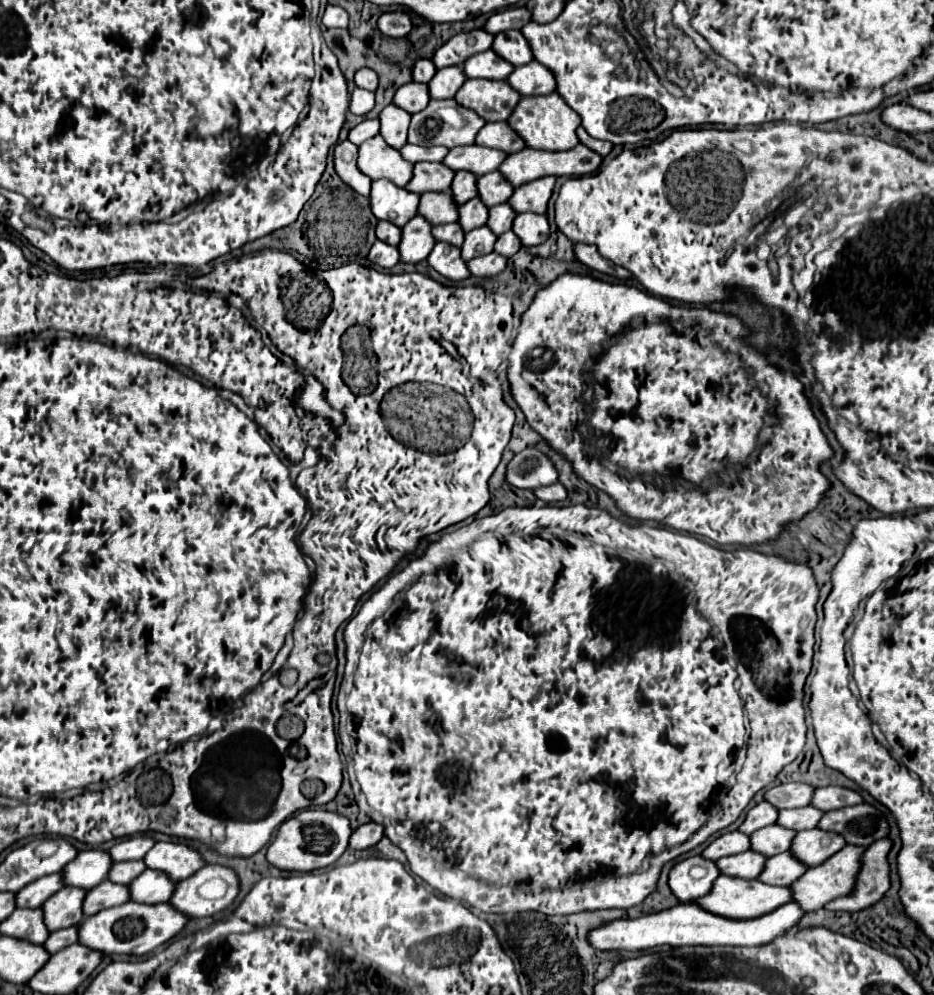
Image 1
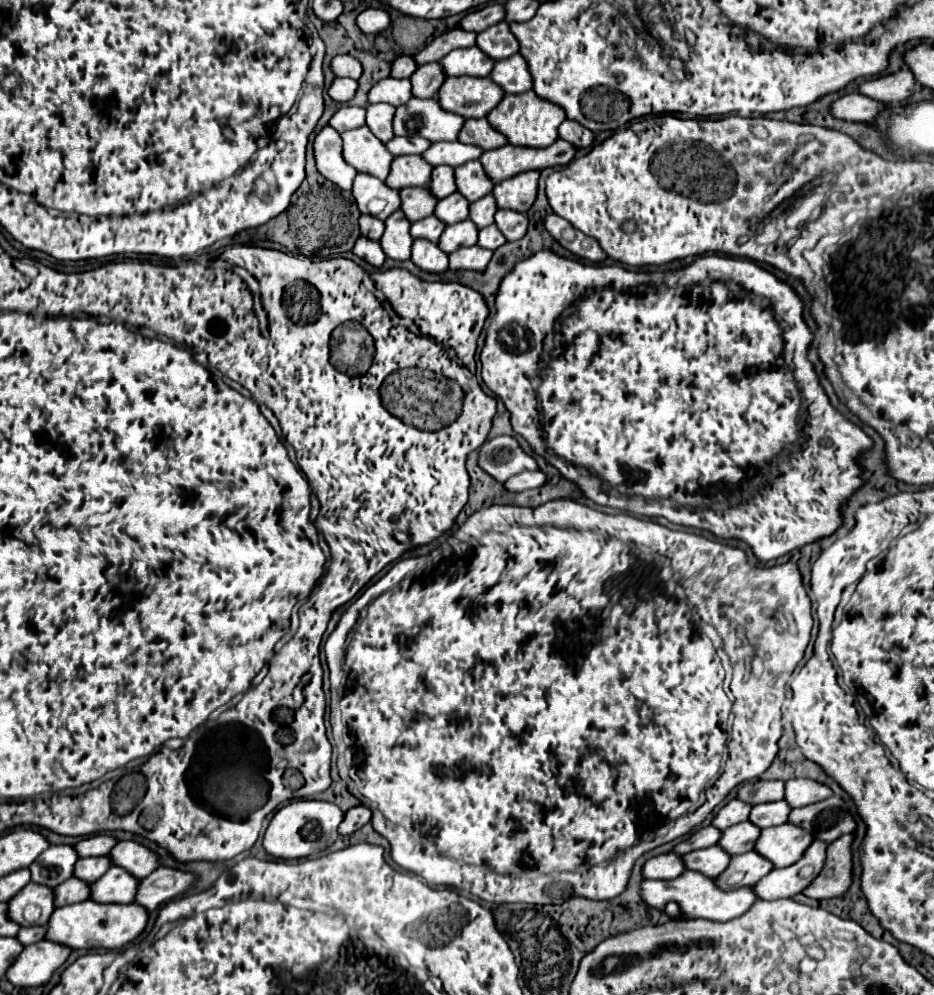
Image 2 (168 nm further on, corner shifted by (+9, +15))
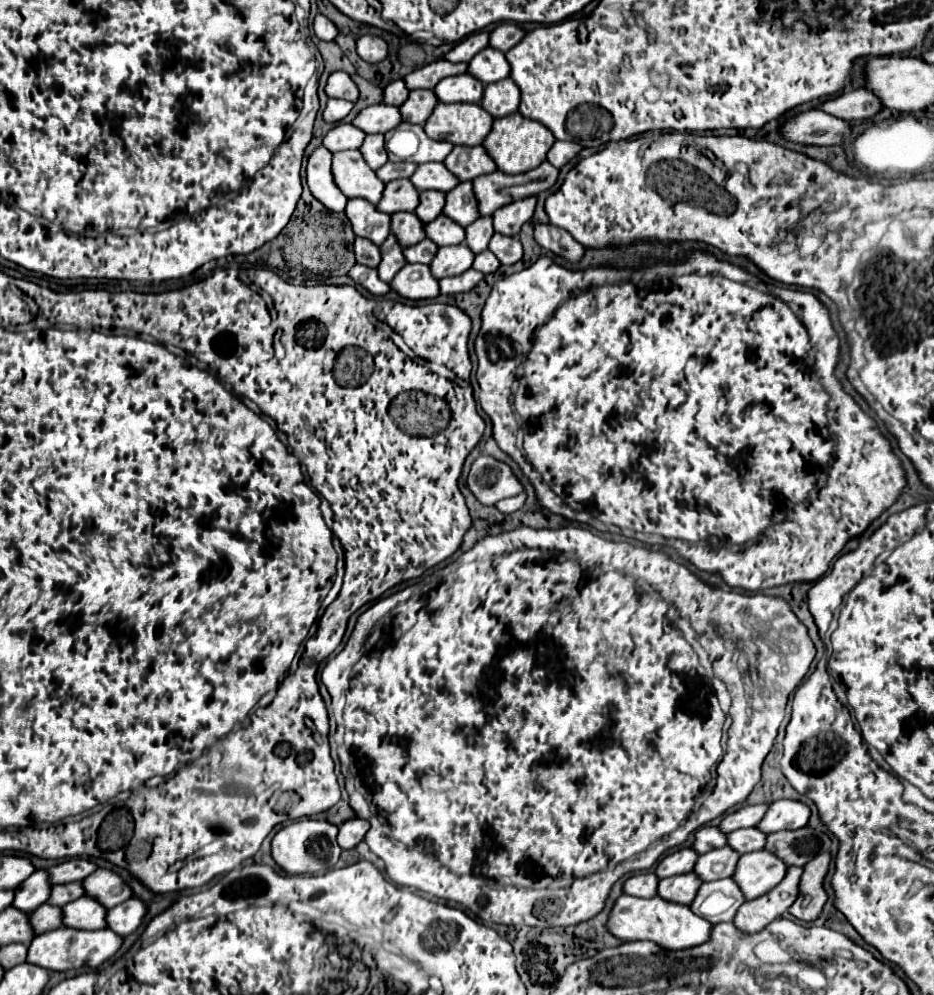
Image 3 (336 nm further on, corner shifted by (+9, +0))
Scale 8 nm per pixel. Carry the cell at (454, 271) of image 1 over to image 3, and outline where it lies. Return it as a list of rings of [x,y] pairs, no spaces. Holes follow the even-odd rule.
[[[407,263],[397,277],[391,281],[391,289],[395,289],[401,297],[409,299],[431,299],[439,295],[439,281],[429,271],[429,265]],[[411,273],[421,273],[419,279],[411,279]]]

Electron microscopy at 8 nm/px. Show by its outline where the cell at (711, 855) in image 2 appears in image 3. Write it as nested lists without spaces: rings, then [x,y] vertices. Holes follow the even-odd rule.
[[[693,871],[685,873],[685,875],[677,875],[677,877],[667,877],[667,879],[659,881],[659,897],[667,899],[667,901],[689,905],[697,897],[701,883],[703,881]]]

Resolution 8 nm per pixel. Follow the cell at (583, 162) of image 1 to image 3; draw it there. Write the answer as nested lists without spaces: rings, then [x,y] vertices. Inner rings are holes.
[[[543,161],[537,169],[519,175],[507,175],[503,171],[493,171],[481,175],[473,181],[473,191],[479,201],[481,215],[493,215],[495,209],[513,203],[517,199],[539,195],[541,191],[551,189],[557,183],[559,169],[549,161]]]

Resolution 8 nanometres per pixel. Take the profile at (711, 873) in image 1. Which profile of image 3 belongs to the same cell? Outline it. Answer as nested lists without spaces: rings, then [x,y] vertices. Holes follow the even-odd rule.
[[[637,873],[625,881],[625,893],[633,897],[655,897],[657,895],[657,875]]]

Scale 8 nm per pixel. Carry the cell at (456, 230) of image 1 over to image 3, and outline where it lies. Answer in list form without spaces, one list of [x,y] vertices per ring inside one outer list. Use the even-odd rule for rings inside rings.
[[[423,239],[417,245],[405,247],[403,253],[409,263],[427,263],[429,265],[433,261],[433,255],[437,253],[437,245],[431,239]]]

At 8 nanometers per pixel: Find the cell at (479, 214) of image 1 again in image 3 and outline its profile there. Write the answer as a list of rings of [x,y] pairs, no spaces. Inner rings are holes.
[[[439,215],[431,223],[427,223],[425,233],[439,247],[459,245],[459,243],[465,241],[465,231],[461,227],[457,227],[457,223],[453,223],[453,219],[449,219],[447,215]]]

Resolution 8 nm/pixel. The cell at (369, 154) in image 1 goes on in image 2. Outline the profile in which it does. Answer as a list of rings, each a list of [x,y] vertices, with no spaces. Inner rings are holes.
[[[367,126],[347,130],[341,134],[343,140],[343,158],[357,172],[367,172],[379,180],[385,180],[393,156],[385,144],[381,144]]]

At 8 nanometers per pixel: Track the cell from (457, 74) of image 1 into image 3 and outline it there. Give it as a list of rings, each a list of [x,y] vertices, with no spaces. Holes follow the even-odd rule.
[[[417,89],[409,93],[409,99],[401,105],[403,121],[425,123],[437,105],[437,95],[431,89]]]

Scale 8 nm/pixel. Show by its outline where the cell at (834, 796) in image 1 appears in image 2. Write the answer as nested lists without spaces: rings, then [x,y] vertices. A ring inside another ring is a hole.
[[[793,778],[785,782],[785,802],[791,808],[799,808],[799,806],[809,806],[815,802],[821,802],[825,798],[829,798],[833,792],[815,782],[815,780],[807,780],[807,778]]]

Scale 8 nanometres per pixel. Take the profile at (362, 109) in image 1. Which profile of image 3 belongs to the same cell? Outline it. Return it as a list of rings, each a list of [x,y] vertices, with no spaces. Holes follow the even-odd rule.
[[[329,99],[327,101],[327,107],[323,111],[323,119],[327,123],[339,123],[339,121],[343,121],[349,115],[351,109],[353,109],[353,103],[351,101],[345,101],[345,99]]]

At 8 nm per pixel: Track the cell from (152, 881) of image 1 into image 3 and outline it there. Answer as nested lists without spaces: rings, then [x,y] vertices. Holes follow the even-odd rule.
[[[83,895],[81,899],[75,899],[73,903],[67,903],[63,907],[63,925],[73,929],[87,929],[87,931],[103,929],[107,927],[105,923],[107,911],[109,909],[101,907],[97,899],[93,899],[91,895]]]

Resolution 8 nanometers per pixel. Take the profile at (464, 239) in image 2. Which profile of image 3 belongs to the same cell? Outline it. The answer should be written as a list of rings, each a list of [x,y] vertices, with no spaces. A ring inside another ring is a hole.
[[[463,243],[453,245],[453,247],[439,247],[435,259],[431,261],[431,273],[437,279],[443,279],[447,275],[459,275],[467,271],[473,265],[475,253],[469,251]]]

